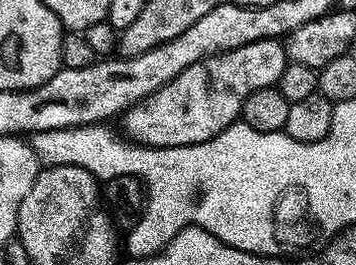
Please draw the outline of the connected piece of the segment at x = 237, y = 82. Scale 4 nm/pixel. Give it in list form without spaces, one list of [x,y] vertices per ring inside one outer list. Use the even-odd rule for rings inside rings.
[[[274,38],[257,40],[253,44],[245,44],[245,48],[233,48],[228,54],[215,54],[212,58],[201,60],[181,76],[173,76],[169,84],[165,84],[157,92],[141,99],[136,106],[122,115],[121,123],[127,129],[126,137],[132,143],[141,146],[192,146],[201,144],[213,136],[229,128],[234,122],[240,121],[243,105],[253,92],[266,86],[275,86],[279,81],[281,72],[287,67],[287,53],[283,50],[283,42]]]

